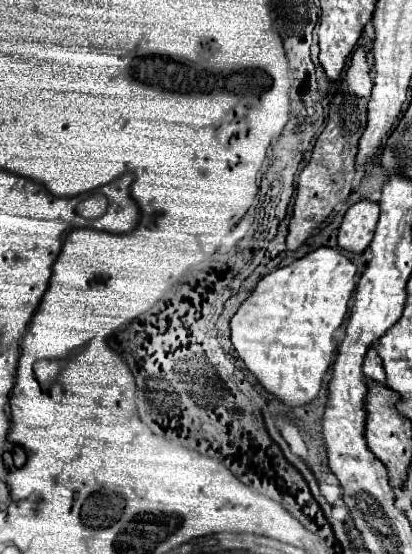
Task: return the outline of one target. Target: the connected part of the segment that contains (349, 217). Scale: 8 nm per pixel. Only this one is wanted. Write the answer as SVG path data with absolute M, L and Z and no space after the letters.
M360 199L354 203L338 229L338 245L346 251L362 253L374 235L374 227L378 223L378 203L370 199Z

